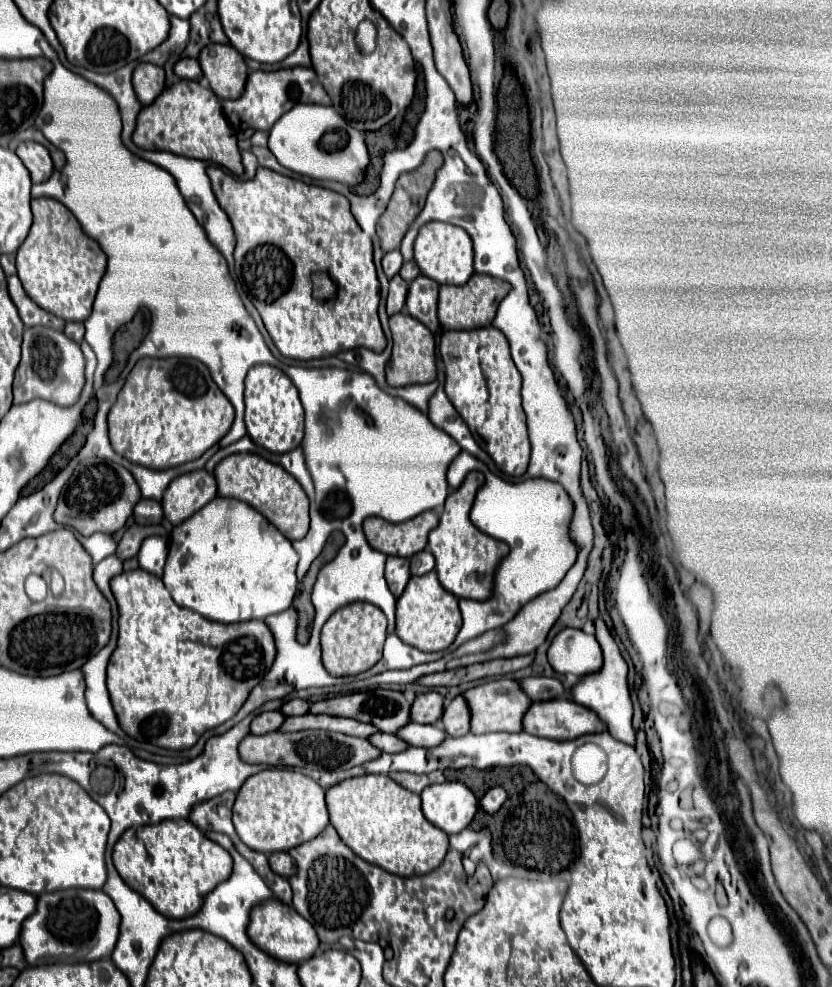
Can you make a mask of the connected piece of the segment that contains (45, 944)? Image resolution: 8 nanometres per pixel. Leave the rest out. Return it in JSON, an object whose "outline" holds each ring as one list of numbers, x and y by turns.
{"outline":[[68,888,44,892,38,896,36,912,24,920,20,944,30,966,40,962,94,962,112,954,118,940,118,924,120,914,102,890]]}

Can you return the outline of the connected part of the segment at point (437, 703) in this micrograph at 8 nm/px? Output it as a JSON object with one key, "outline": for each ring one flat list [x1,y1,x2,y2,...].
{"outline":[[438,692,418,694,410,714,412,714,412,722,434,724,442,716,442,696]]}

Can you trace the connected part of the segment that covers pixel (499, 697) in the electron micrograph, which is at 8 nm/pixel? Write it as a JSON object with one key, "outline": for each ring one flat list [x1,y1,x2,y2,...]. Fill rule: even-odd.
{"outline":[[500,678,486,684,480,684,476,688,466,690,464,700,470,706,472,720,470,720,470,732,472,734,486,734,486,732,520,732,522,730,522,716,530,706,528,696,520,690,516,680]]}

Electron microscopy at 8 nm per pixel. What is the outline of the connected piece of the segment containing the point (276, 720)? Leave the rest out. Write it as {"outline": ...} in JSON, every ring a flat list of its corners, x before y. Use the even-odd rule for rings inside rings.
{"outline":[[262,712,262,714,256,714,252,724,250,724,250,734,274,732,274,730,280,728,282,720,284,720,282,712]]}

